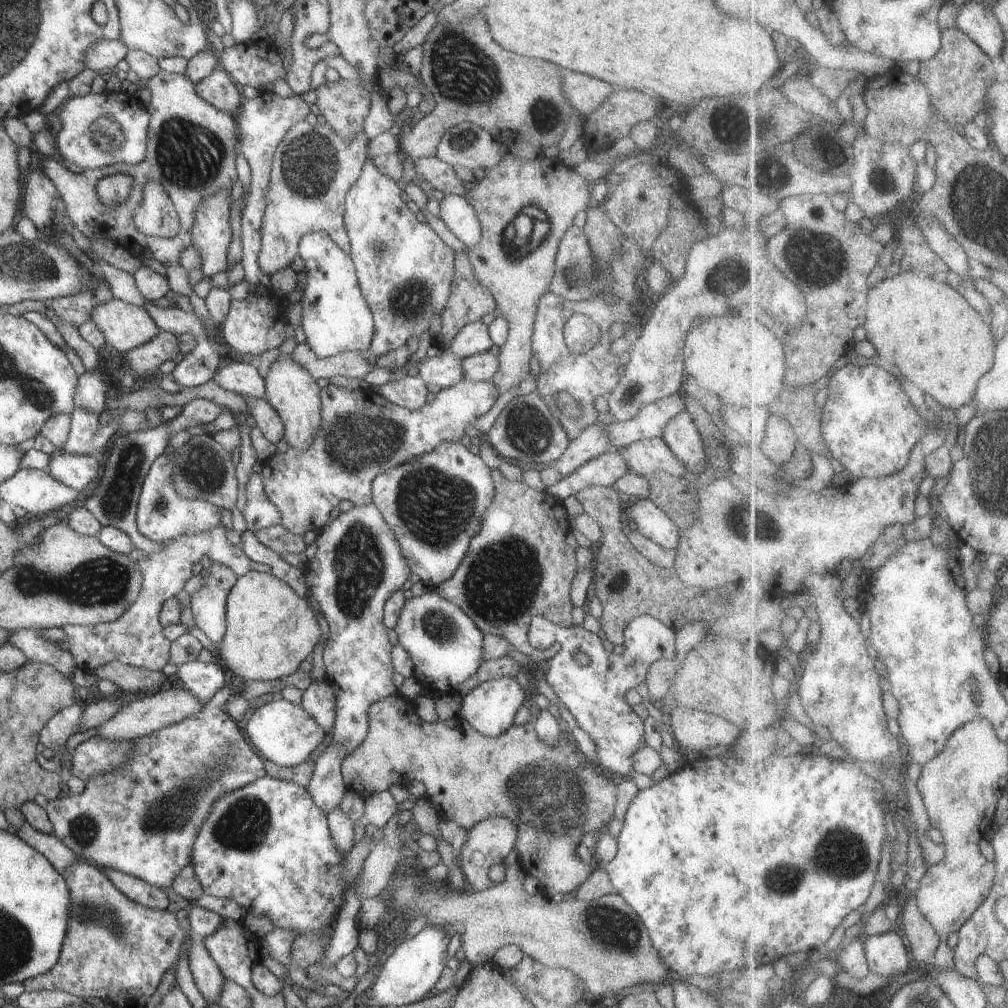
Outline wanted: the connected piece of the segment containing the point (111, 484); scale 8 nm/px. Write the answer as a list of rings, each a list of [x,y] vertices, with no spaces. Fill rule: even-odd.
[[[194,398],[184,406],[182,414],[156,426],[156,428],[132,432],[132,434],[116,434],[112,442],[112,450],[103,456],[104,467],[100,479],[97,480],[98,486],[92,492],[92,496],[85,494],[81,500],[81,506],[88,510],[102,524],[102,527],[110,526],[126,532],[132,543],[134,542],[134,547],[140,548],[146,538],[138,534],[136,512],[142,484],[152,462],[158,456],[165,455],[164,450],[168,448],[168,442],[176,432],[180,433],[192,426],[198,427],[198,424],[209,425],[220,416],[222,409],[214,402]]]

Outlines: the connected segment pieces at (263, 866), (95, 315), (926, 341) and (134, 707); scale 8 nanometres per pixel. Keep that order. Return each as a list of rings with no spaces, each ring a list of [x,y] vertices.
[[[264,776],[263,778],[258,778],[258,780],[252,782],[252,784],[248,784],[248,786],[242,786],[242,788],[238,788],[238,790],[232,790],[230,794],[224,794],[224,798],[218,798],[218,800],[212,804],[212,810],[210,810],[210,814],[208,814],[208,817],[204,820],[200,832],[198,832],[198,836],[196,836],[196,842],[194,842],[194,848],[192,848],[191,864],[194,866],[196,879],[202,886],[203,894],[217,898],[226,897],[234,900],[246,911],[246,914],[256,914],[258,918],[260,918],[260,916],[262,916],[262,918],[266,916],[268,920],[274,922],[274,928],[294,931],[295,939],[304,938],[304,936],[308,936],[308,938],[310,938],[310,936],[312,936],[312,938],[324,936],[324,940],[326,940],[326,936],[330,936],[330,932],[335,932],[337,918],[340,914],[342,904],[344,904],[344,894],[346,894],[347,890],[346,882],[342,880],[344,860],[345,857],[336,850],[336,846],[334,846],[334,842],[332,842],[328,824],[325,822],[325,813],[314,803],[307,788],[299,786],[294,782]]]
[[[115,297],[98,303],[90,318],[104,334],[105,342],[123,355],[146,344],[161,332],[145,309]]]
[[[902,271],[872,288],[869,299],[869,322],[864,328],[879,351],[879,361],[891,365],[903,377],[910,378],[924,393],[934,396],[946,407],[958,410],[975,400],[981,379],[995,369],[999,344],[992,324],[988,324],[986,318],[956,288],[941,277],[919,271]]]
[[[170,688],[166,692],[154,693],[152,696],[134,700],[130,704],[124,704],[120,712],[116,712],[112,718],[108,718],[104,724],[97,728],[96,738],[106,738],[108,742],[120,742],[120,740],[135,740],[142,736],[147,736],[164,728],[182,722],[190,718],[192,714],[198,714],[206,705],[202,700],[198,700],[192,692],[182,688]]]

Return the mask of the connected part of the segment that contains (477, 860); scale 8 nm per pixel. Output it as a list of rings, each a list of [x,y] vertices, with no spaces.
[[[490,816],[480,823],[472,824],[468,830],[466,844],[458,853],[460,869],[468,884],[468,889],[472,892],[482,892],[494,886],[494,882],[488,876],[489,870],[492,866],[505,862],[510,851],[514,849],[516,840],[518,840],[518,828],[508,818]]]

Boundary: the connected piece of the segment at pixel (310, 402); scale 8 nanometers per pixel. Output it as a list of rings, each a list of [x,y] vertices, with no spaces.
[[[282,352],[269,366],[265,380],[264,399],[278,412],[284,424],[283,439],[297,450],[308,450],[314,436],[320,430],[320,392],[316,378],[308,374],[298,362],[292,360],[290,354]]]

